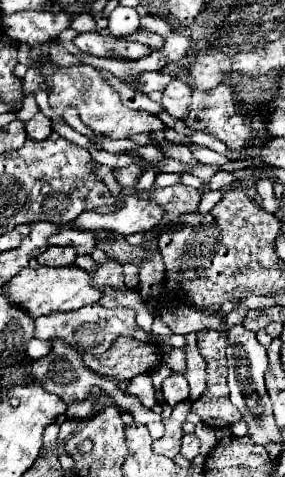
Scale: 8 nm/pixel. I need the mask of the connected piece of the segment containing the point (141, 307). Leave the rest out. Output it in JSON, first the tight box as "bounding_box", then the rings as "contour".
{"bounding_box":[92,261,150,331],"contour":[[[108,261],[104,265],[98,265],[94,269],[92,285],[98,289],[104,289],[104,297],[98,301],[104,307],[132,307],[138,311],[138,327],[144,331],[150,329],[150,313],[142,301],[142,297],[134,291],[130,291],[124,285],[122,277],[122,267],[118,261]]]}

